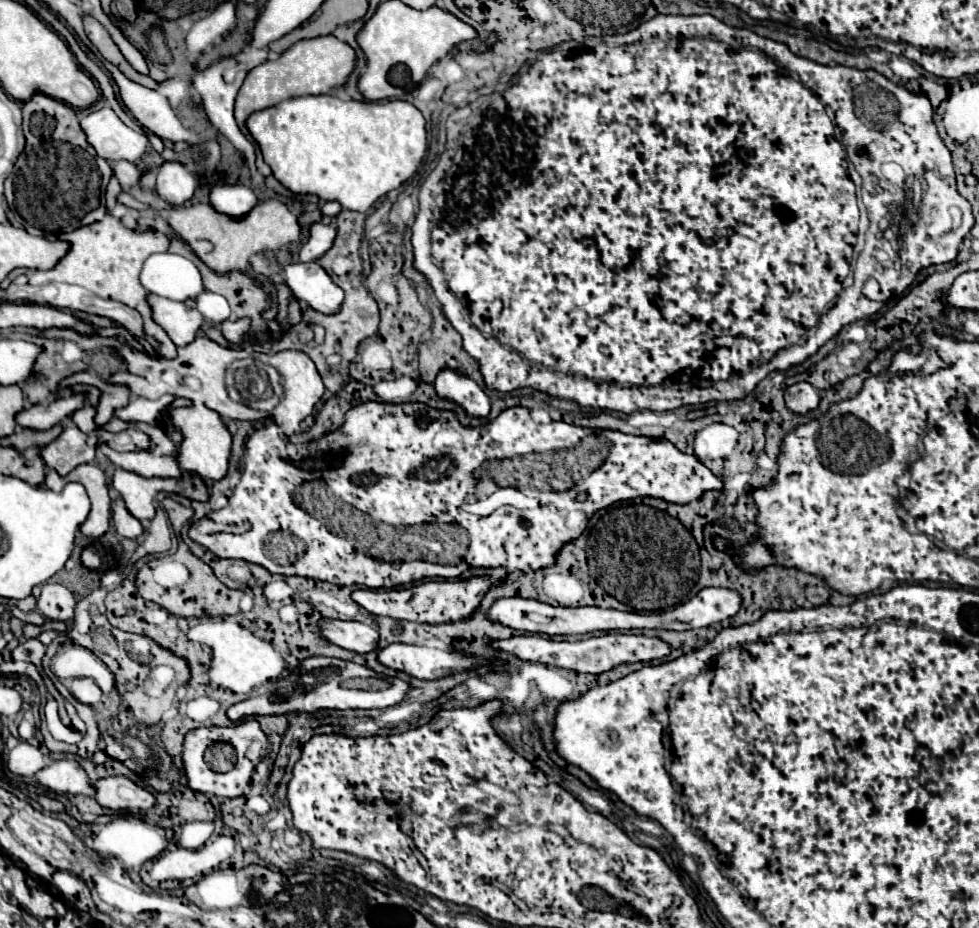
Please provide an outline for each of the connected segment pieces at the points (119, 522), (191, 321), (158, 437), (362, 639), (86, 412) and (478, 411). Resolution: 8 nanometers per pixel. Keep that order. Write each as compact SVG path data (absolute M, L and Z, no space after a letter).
M117 498L112 503L111 513L117 534L121 534L125 538L139 538L141 536L141 532L143 532L141 522L129 514L129 510L125 508L125 502L121 498Z
M155 294L147 296L149 306L153 310L155 322L167 330L169 338L175 346L187 346L195 340L197 330L203 324L203 314L197 310L195 300L183 300L175 302L169 298L161 298Z
M141 422L139 428L153 440L153 450L141 452L115 452L109 446L101 444L101 452L119 468L135 472L145 478L181 478L183 470L175 458L177 446L167 438L165 430L155 424Z
M321 618L319 632L329 644L335 644L355 654L367 654L375 650L379 642L379 634L375 628L363 622L353 622L353 620Z
M83 406L83 408L79 408L79 410L71 416L71 420L75 422L75 426L82 432L90 433L99 428L98 425L93 422L93 416L95 416L95 408L93 408L93 406Z
M441 370L441 374L435 380L435 390L439 398L451 400L457 406L461 406L467 416L473 418L487 418L491 402L485 396L485 392L467 376L457 374L455 370Z

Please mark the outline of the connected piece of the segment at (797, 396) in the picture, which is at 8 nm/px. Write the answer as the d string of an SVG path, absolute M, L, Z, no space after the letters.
M799 382L785 390L785 404L793 414L807 414L819 408L819 394L809 382Z

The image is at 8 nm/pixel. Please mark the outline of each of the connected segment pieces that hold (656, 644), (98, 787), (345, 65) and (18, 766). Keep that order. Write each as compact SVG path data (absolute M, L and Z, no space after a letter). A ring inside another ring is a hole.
M621 632L593 636L593 638L579 640L579 642L555 642L555 640L539 638L535 634L525 634L525 636L513 636L507 640L491 642L491 648L513 654L519 660L529 660L529 662L539 662L547 666L559 666L559 668L569 668L575 672L589 672L589 674L603 674L621 664L633 664L633 662L647 664L653 660L667 658L671 652L671 646L663 642L661 638L647 638L647 636L633 636L633 634L629 636Z
M125 776L101 778L91 786L95 786L95 800L113 812L145 812L155 804L151 792Z
M319 36L293 44L277 60L267 60L247 74L235 102L235 118L239 128L243 130L243 134L249 136L249 130L245 126L247 118L253 112L271 108L283 100L309 94L331 94L335 88L343 86L349 80L355 68L355 60L355 50L349 44L337 40L335 36Z
M21 740L9 752L9 760L7 760L7 768L19 776L33 776L37 770L45 768L45 764L47 764L47 760L45 760L43 752L35 746L27 744L25 740Z

